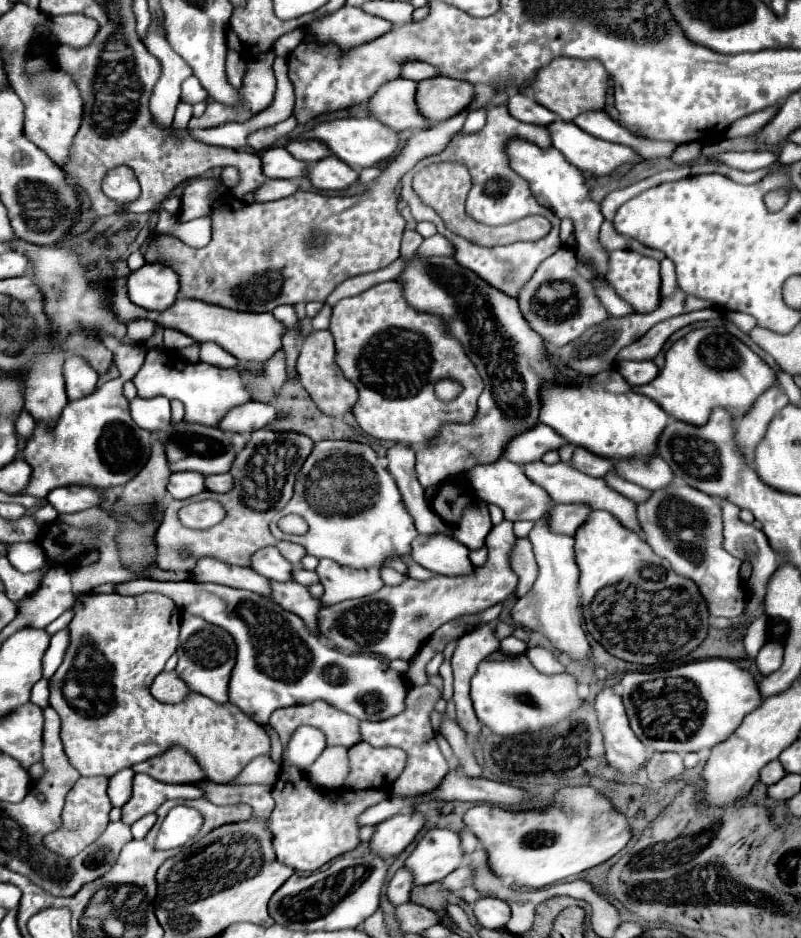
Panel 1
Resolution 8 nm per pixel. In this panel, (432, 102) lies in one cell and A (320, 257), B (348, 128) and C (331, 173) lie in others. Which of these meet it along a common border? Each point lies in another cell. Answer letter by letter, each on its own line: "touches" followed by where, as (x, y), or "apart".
A: touches (459, 112)
B: apart
C: apart

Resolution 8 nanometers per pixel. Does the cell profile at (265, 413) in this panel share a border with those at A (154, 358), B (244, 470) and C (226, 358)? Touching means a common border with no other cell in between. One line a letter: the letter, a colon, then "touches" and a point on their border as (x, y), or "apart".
A: touches (232, 407)
B: touches (258, 429)
C: apart

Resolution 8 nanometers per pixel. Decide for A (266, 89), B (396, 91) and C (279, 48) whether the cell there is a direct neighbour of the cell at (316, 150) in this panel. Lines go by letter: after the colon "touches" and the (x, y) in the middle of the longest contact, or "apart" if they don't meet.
A: apart
B: apart
C: apart

